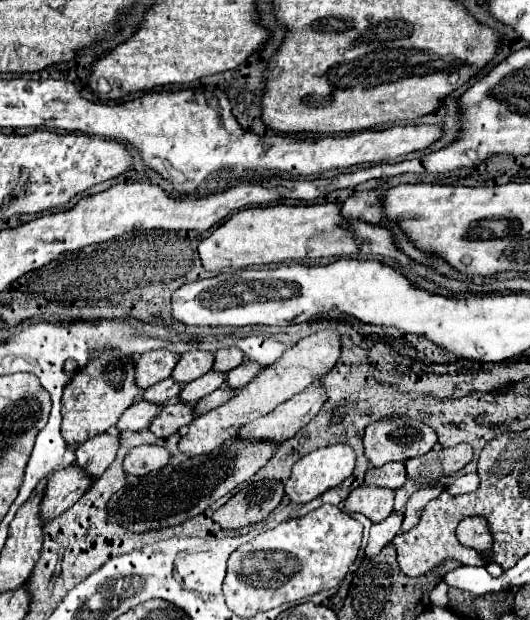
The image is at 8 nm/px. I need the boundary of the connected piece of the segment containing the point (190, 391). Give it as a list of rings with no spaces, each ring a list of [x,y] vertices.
[[[209,371],[207,375],[203,375],[203,377],[187,383],[183,387],[183,391],[181,391],[181,401],[185,401],[185,403],[199,401],[201,397],[205,397],[205,395],[213,393],[215,389],[219,389],[225,383],[225,377],[227,375],[219,375],[217,371]]]

